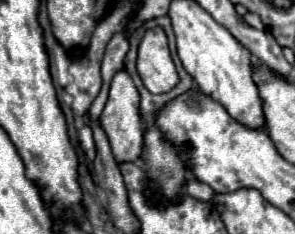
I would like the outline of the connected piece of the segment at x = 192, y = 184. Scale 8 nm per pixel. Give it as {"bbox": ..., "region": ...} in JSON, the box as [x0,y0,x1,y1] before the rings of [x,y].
{"bbox":[186,180,214,202],"region":[[[188,180],[186,190],[188,190],[190,196],[194,196],[194,198],[198,198],[202,202],[212,202],[212,198],[214,198],[214,190],[208,184],[202,184],[198,180]]]}

